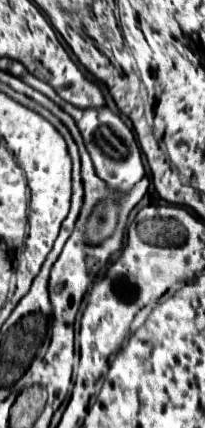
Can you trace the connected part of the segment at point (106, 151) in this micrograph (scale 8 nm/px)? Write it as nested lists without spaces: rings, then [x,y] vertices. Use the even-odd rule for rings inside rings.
[[[36,79],[36,81],[38,81],[36,89],[40,93],[50,97],[56,105],[60,105],[68,115],[74,117],[74,121],[76,121],[76,125],[78,125],[78,129],[80,129],[80,133],[84,137],[86,149],[88,149],[88,153],[92,157],[92,163],[96,167],[96,175],[102,181],[108,181],[108,185],[112,185],[118,191],[132,189],[132,185],[138,183],[144,177],[144,165],[142,165],[142,155],[140,155],[140,147],[138,147],[138,143],[134,139],[134,133],[124,125],[124,121],[116,113],[112,113],[108,107],[78,109],[78,107],[66,103],[64,99],[60,99],[56,95],[56,91],[48,83],[44,83],[40,79]],[[112,153],[114,153],[114,157],[112,157]]]

